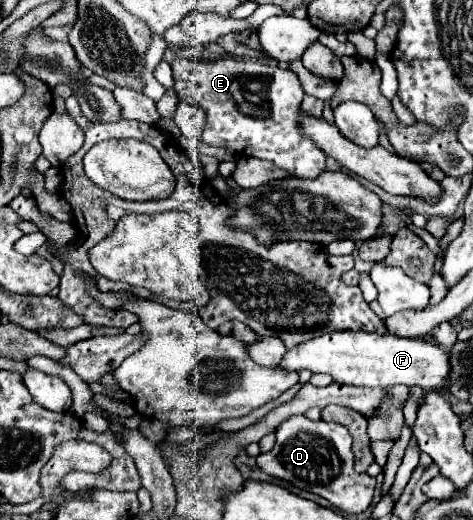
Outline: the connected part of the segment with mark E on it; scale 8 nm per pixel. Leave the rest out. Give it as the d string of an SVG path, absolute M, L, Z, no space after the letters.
M218 58L218 60L174 60L174 92L180 102L188 102L198 106L204 116L204 142L210 146L222 146L234 150L238 156L254 156L262 160L274 162L278 168L288 170L296 178L314 180L326 170L326 154L306 138L298 128L300 102L304 92L300 88L300 80L292 70L282 70L278 66L266 66L262 62L252 60L234 60L234 58Z

